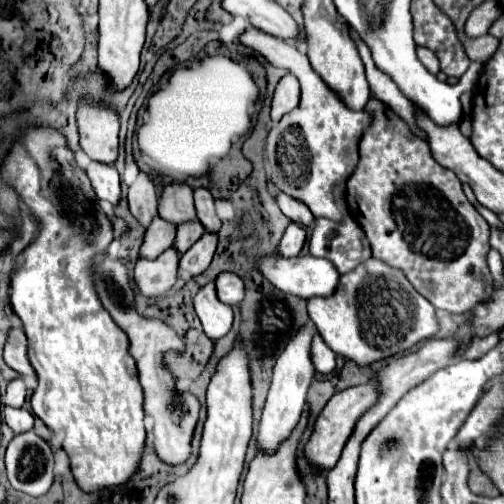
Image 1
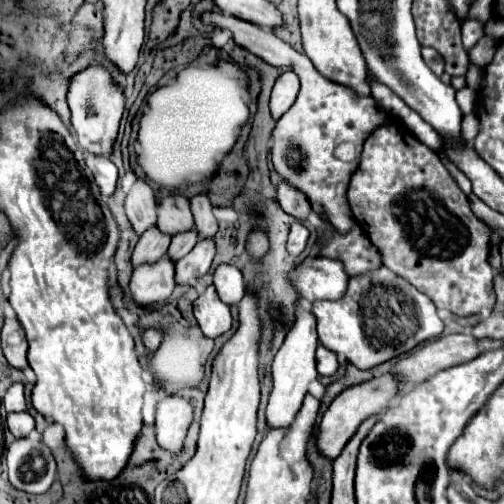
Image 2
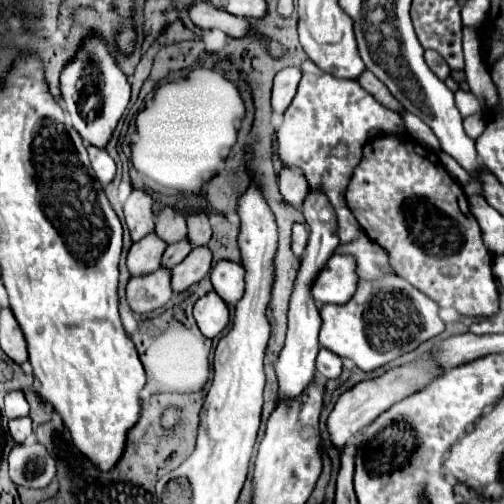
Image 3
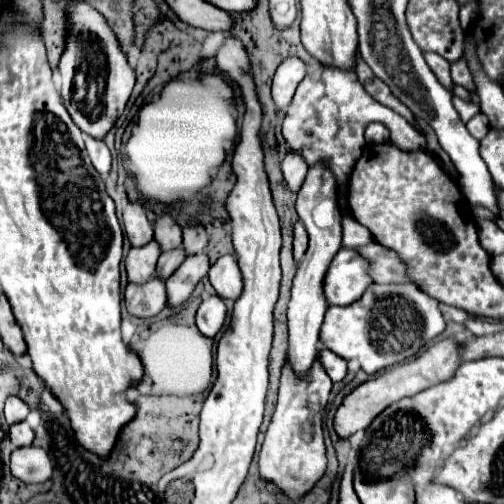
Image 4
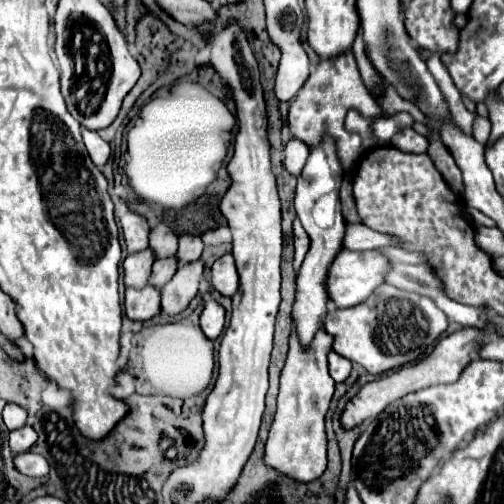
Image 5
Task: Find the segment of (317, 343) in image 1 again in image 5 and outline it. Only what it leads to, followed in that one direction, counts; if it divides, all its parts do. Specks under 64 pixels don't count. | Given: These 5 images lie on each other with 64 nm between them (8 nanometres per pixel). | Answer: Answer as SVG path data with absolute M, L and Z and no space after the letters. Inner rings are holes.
M330 352L328 354L328 368L330 368L330 376L334 378L334 382L344 382L350 374L352 364L350 364L350 360L338 356L336 352Z

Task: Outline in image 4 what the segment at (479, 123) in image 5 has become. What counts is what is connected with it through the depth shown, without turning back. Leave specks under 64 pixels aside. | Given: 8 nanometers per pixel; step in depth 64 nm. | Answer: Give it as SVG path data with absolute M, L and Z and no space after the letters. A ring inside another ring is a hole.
M478 112L478 114L476 114L476 116L466 124L466 128L468 128L468 132L470 132L476 140L482 140L482 138L486 136L486 132L490 130L490 124L488 124L486 114Z

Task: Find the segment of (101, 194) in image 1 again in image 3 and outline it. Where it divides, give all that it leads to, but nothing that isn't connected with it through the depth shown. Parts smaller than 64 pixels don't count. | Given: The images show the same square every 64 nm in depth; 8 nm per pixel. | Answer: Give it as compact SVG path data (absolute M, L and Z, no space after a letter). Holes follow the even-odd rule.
M88 146L88 156L90 156L92 170L96 172L96 178L100 180L100 184L108 186L116 176L114 160L108 156L106 150L100 150L100 148L94 148L94 146Z

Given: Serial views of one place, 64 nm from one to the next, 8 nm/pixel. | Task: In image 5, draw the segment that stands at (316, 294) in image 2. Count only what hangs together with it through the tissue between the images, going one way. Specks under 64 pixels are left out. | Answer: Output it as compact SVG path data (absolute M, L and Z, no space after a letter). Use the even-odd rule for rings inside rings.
M342 248L338 256L334 258L330 270L328 270L328 280L326 280L326 292L330 302L336 308L350 308L360 302L364 302L380 284L384 284L384 274L390 270L388 260L374 250L366 252L352 252Z

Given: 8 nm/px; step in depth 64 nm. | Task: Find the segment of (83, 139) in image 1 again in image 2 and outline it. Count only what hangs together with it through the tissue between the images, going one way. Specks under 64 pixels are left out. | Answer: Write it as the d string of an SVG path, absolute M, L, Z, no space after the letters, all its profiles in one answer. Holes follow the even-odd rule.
M88 68L74 76L68 90L68 106L72 110L72 126L76 140L84 152L96 156L112 154L112 144L118 136L120 118L124 112L124 92L110 80L110 74L102 68Z

